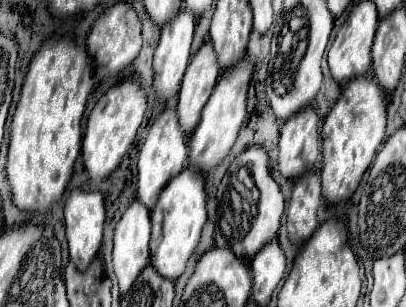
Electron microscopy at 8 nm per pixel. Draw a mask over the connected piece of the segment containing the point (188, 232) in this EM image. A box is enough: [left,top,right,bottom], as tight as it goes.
[150,167,206,281]

